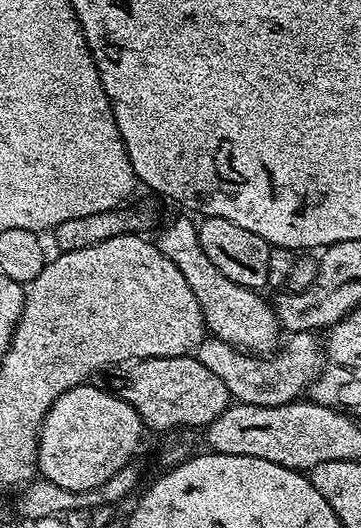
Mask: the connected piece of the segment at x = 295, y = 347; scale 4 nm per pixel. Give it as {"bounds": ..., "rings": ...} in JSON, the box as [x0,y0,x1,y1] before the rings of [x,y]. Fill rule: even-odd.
{"bounds":[197,332,325,406],"rings":[[[297,332],[284,337],[278,349],[266,356],[248,354],[220,338],[207,336],[199,346],[197,357],[209,372],[213,372],[213,376],[225,383],[235,402],[258,406],[280,406],[296,401],[302,395],[299,393],[303,389],[304,393],[319,377],[325,361],[320,339],[312,332]]]}

